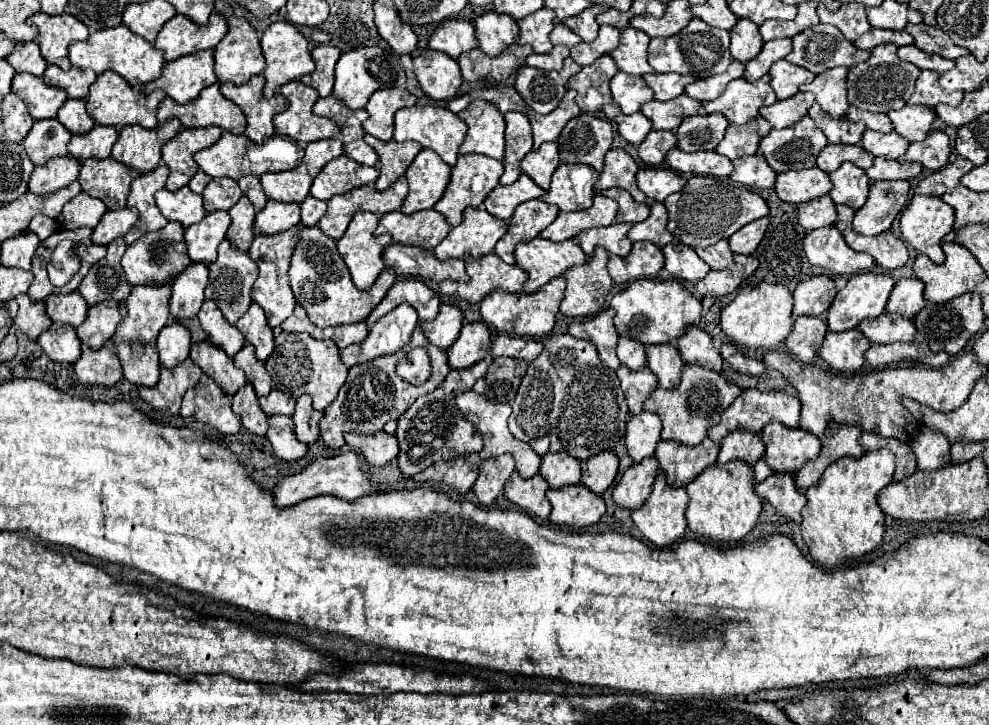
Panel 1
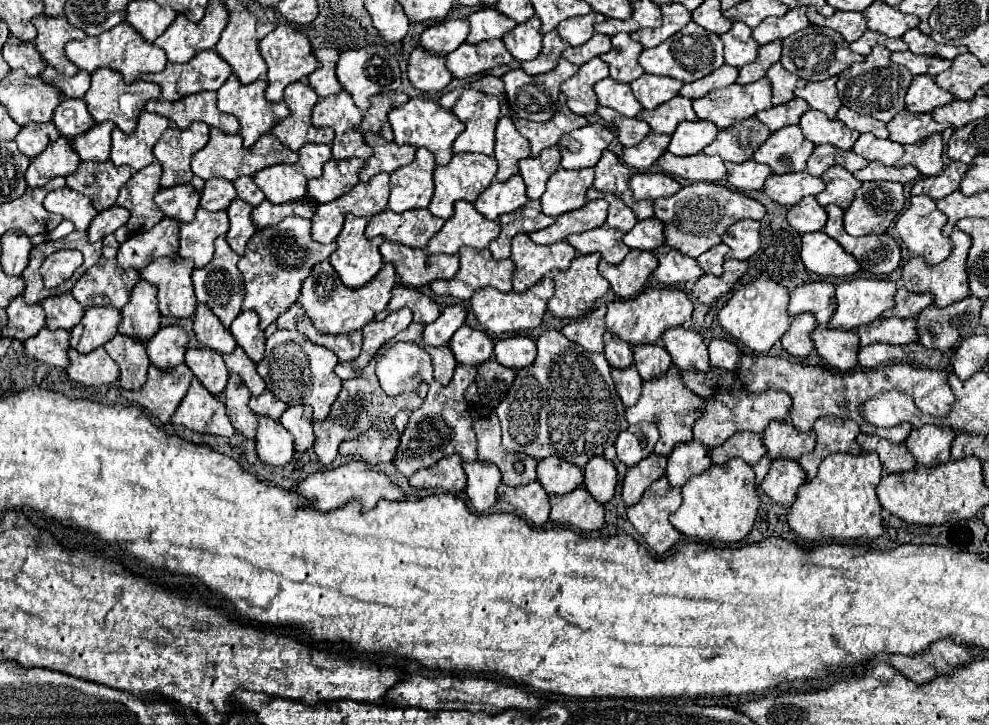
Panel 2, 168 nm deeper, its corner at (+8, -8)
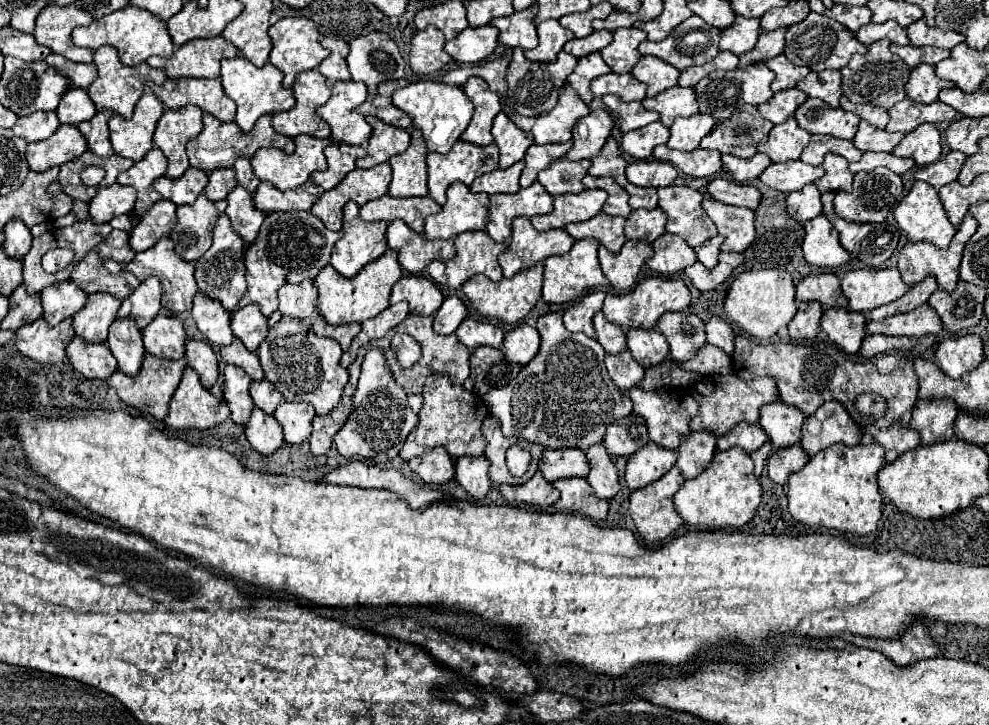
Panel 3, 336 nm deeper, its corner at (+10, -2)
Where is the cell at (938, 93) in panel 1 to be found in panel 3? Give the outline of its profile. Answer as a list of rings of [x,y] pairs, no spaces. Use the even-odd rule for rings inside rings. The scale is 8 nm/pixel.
[[[919,64],[909,74],[909,82],[905,84],[905,94],[907,94],[907,98],[911,98],[919,104],[931,104],[937,100],[937,96],[943,88],[953,88],[953,86],[955,84],[937,78],[933,66]]]

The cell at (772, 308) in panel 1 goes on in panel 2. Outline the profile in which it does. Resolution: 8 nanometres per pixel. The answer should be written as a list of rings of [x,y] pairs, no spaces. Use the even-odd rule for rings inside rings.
[[[753,280],[749,284],[739,286],[733,292],[731,300],[719,312],[719,324],[739,344],[747,346],[757,354],[767,354],[789,328],[787,304],[789,304],[789,294],[781,284],[771,280]]]

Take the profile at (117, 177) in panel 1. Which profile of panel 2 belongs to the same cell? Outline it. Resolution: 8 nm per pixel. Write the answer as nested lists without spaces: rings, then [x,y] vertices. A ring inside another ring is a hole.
[[[111,160],[105,164],[97,162],[81,162],[79,168],[67,176],[67,186],[89,196],[91,204],[97,212],[103,212],[117,202],[119,188],[125,186],[125,182],[131,178],[129,166],[115,168]]]

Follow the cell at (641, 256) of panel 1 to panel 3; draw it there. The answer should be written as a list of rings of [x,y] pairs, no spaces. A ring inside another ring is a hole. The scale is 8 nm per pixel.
[[[627,240],[619,254],[611,254],[599,246],[599,264],[609,284],[617,290],[631,290],[641,266],[653,256],[651,244],[643,240]]]

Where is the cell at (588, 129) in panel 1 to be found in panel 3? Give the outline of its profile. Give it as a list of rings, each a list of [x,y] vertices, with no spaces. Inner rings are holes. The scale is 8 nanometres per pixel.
[[[593,110],[585,118],[577,120],[573,128],[573,146],[567,152],[567,158],[583,160],[595,156],[609,138],[613,124],[615,122],[607,110]]]

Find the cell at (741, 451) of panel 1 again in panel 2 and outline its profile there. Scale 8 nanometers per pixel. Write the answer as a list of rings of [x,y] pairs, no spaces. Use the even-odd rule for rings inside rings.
[[[737,432],[725,444],[711,450],[713,464],[727,464],[733,458],[743,458],[749,466],[755,466],[765,454],[765,446],[759,434],[753,432]]]

